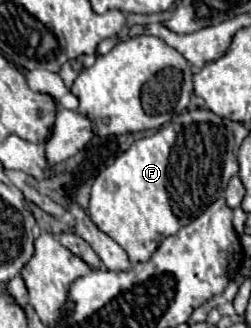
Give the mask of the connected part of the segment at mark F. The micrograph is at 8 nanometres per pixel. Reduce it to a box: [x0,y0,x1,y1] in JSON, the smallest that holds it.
[88,109,235,261]

